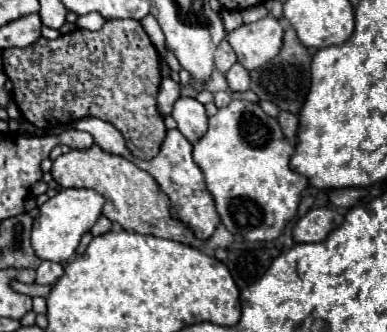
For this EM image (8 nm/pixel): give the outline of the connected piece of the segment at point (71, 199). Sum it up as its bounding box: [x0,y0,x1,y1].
[31,189,105,263]

